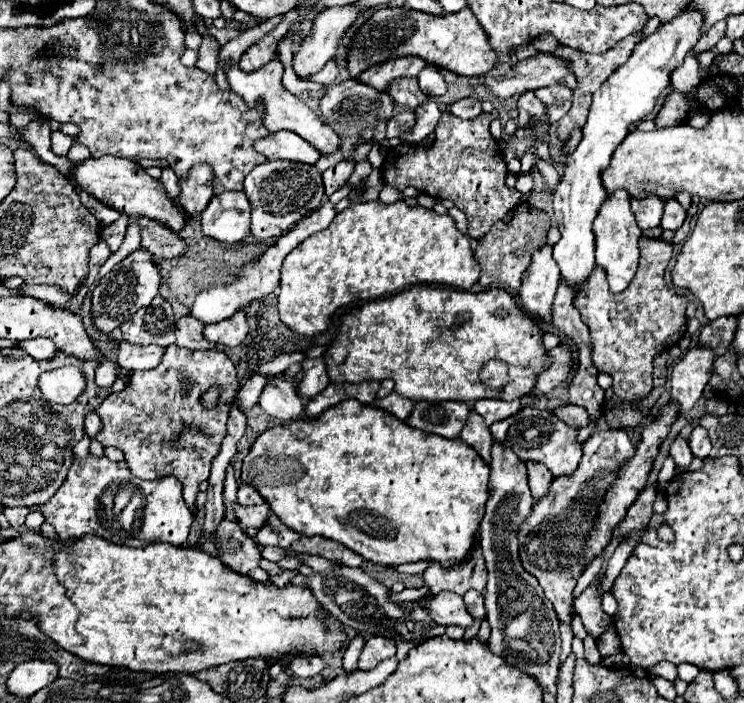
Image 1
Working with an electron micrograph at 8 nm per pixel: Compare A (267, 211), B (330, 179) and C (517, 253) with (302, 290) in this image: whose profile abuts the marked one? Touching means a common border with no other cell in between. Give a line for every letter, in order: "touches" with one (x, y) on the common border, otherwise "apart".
A: apart
B: apart
C: touches (479, 265)

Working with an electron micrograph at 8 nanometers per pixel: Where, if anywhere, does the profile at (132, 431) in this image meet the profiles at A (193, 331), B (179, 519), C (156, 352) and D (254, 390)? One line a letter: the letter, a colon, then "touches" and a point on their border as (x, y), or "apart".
A: touches (194, 350)
B: touches (159, 477)
C: touches (150, 368)
D: touches (237, 393)

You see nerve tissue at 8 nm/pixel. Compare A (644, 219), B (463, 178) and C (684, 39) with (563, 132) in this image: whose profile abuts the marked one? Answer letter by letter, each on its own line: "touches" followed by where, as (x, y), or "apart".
A: apart
B: apart
C: touches (604, 80)

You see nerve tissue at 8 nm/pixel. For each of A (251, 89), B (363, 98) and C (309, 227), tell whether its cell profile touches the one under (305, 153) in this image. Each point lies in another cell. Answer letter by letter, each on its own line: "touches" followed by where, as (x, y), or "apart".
A: touches (300, 137)
B: apart
C: apart

